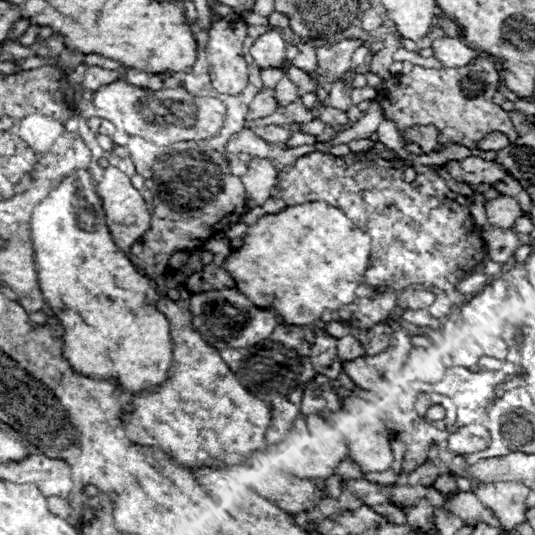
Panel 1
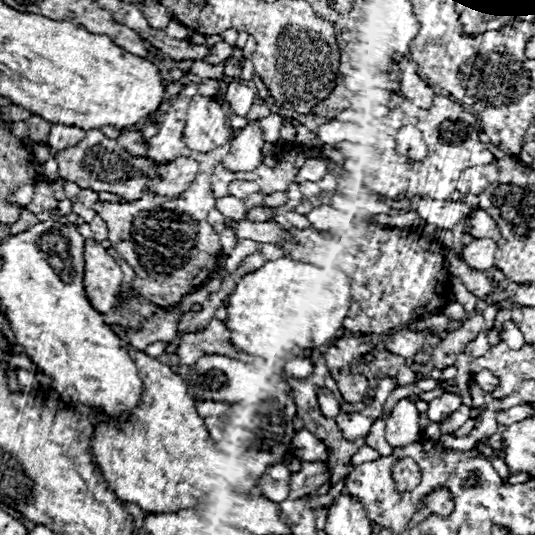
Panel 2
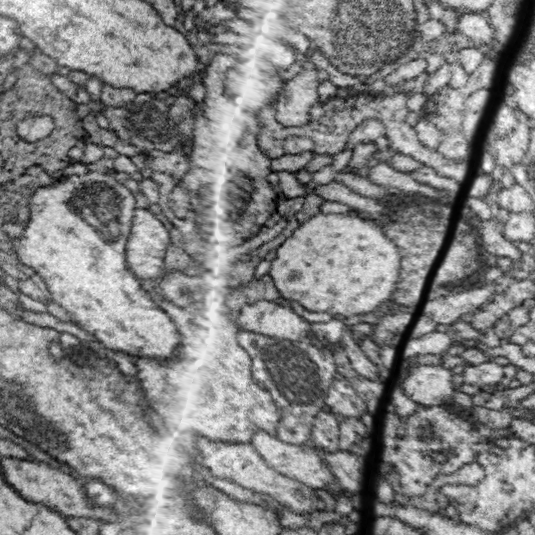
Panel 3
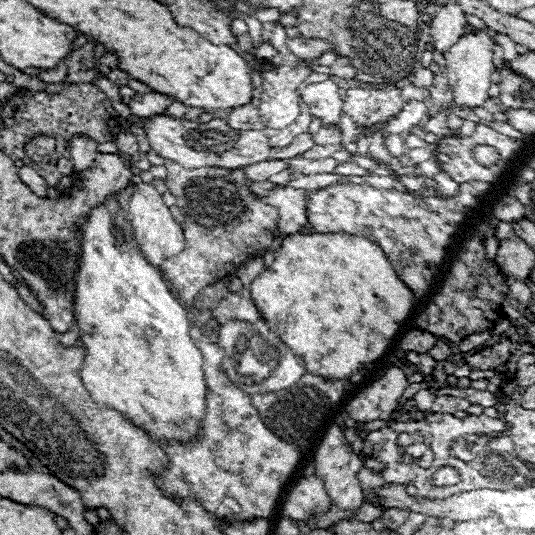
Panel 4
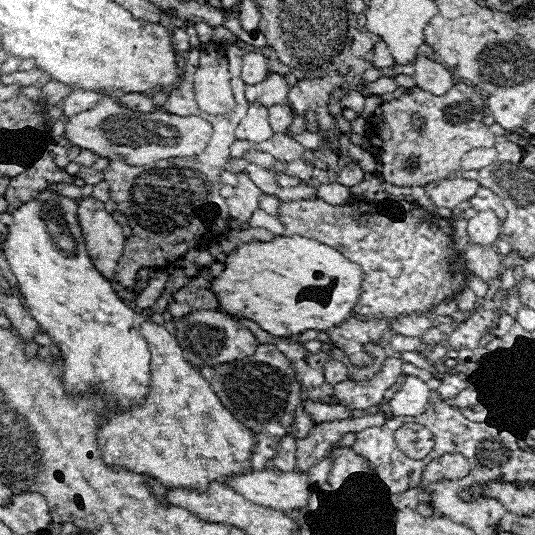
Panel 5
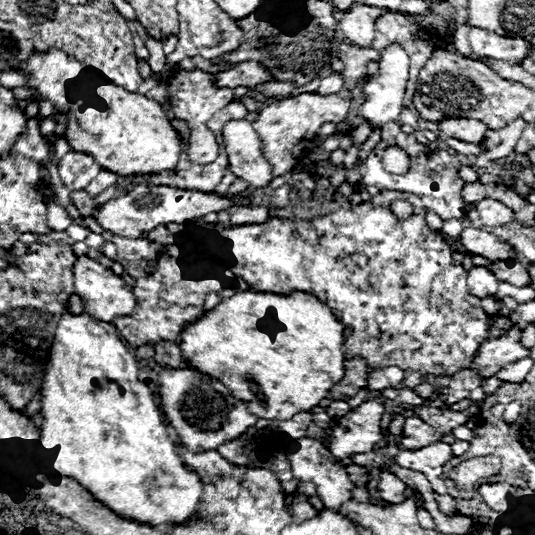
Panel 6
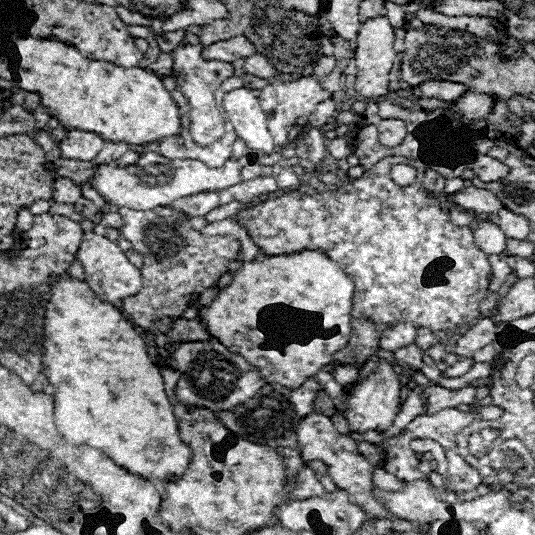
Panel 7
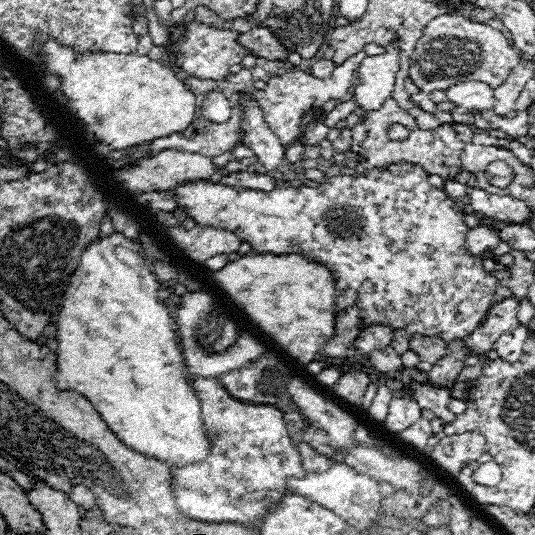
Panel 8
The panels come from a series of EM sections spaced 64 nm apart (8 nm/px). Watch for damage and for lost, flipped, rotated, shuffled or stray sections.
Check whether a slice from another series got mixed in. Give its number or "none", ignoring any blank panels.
none

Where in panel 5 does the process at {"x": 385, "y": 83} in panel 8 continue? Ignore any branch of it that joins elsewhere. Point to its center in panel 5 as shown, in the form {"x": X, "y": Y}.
{"x": 400, "y": 9}

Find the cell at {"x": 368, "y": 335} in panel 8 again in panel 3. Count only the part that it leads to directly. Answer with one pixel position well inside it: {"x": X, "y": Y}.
{"x": 444, "y": 310}

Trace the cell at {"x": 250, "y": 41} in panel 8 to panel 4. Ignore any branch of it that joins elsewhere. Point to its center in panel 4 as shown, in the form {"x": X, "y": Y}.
{"x": 306, "y": 49}

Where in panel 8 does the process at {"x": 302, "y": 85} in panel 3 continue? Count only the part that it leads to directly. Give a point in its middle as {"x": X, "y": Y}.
{"x": 162, "y": 172}

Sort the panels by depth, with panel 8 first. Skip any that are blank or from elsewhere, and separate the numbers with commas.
8, 6, 7, 4, 1, 5, 2, 3

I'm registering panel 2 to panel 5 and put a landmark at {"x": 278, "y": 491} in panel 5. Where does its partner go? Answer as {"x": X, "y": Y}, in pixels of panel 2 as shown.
{"x": 266, "y": 521}

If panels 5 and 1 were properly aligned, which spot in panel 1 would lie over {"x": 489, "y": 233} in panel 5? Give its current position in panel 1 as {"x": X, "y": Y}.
{"x": 505, "y": 216}

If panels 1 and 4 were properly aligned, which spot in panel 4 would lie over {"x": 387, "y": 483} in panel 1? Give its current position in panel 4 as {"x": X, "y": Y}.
{"x": 359, "y": 520}

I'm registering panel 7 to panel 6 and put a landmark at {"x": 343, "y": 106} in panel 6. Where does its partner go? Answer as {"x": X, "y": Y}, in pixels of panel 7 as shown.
{"x": 335, "y": 90}

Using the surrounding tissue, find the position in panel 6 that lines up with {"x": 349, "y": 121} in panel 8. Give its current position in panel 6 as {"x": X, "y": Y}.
{"x": 351, "y": 145}

